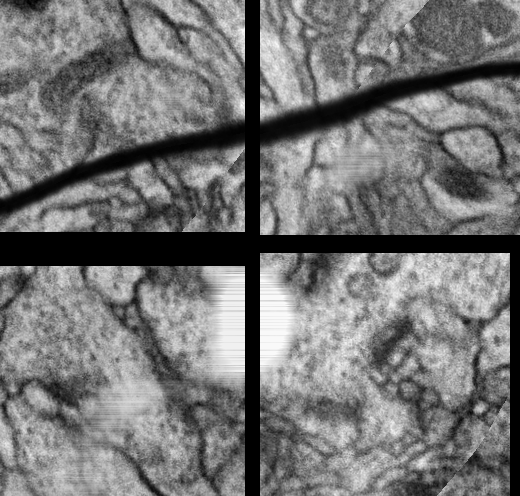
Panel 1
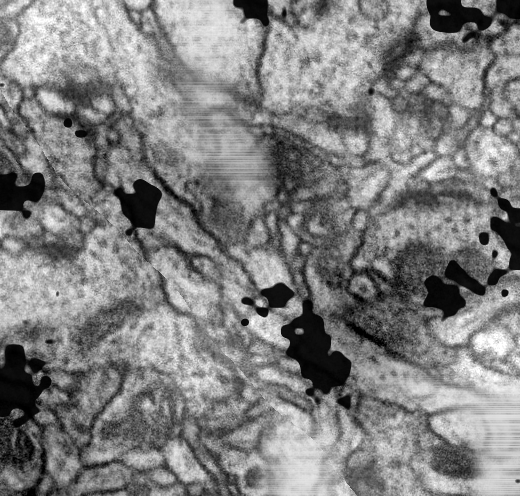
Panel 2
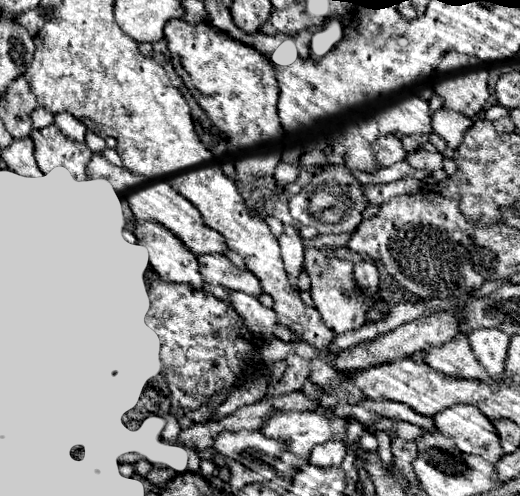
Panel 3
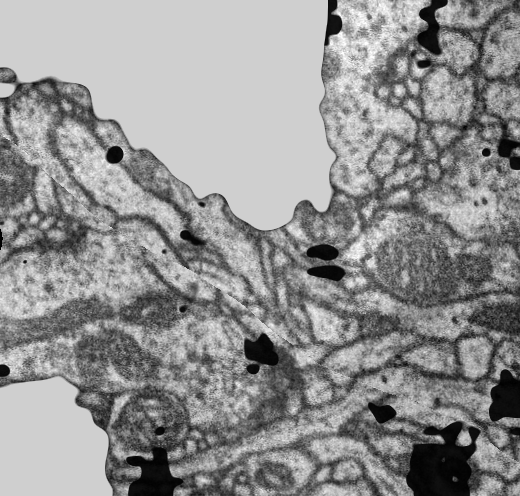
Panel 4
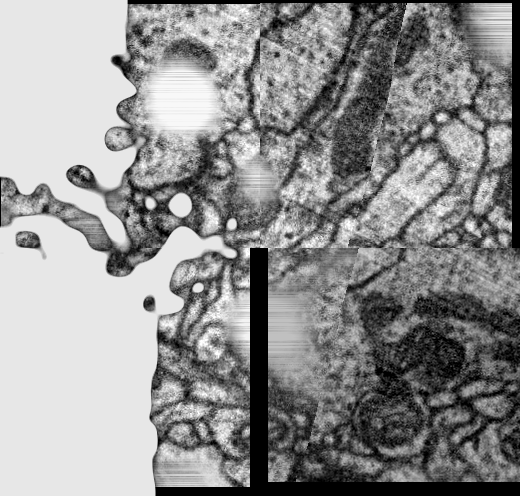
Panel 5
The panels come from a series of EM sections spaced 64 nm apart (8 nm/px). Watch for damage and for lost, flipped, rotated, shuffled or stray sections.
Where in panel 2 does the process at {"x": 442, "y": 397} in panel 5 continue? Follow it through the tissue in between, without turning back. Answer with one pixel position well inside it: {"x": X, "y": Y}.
{"x": 61, "y": 380}

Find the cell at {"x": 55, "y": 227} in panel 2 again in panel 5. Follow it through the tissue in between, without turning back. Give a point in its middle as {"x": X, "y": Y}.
{"x": 483, "y": 199}

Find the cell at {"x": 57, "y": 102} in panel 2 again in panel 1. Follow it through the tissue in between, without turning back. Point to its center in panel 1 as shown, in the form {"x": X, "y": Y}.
{"x": 41, "y": 399}

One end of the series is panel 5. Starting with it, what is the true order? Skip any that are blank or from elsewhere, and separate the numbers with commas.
5, 4, 3, 1, 2

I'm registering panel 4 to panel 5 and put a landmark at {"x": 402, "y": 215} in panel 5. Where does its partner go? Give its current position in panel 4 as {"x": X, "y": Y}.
{"x": 88, "y": 183}

